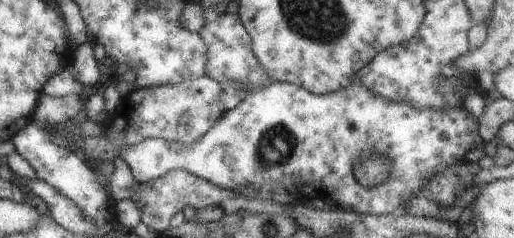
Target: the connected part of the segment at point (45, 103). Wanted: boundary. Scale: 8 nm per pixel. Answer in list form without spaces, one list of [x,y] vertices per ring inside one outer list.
[[[41,94],[30,121],[35,119],[45,125],[57,125],[64,121],[69,121],[84,111],[85,102],[81,101],[79,95],[61,95],[59,97],[49,97]]]

